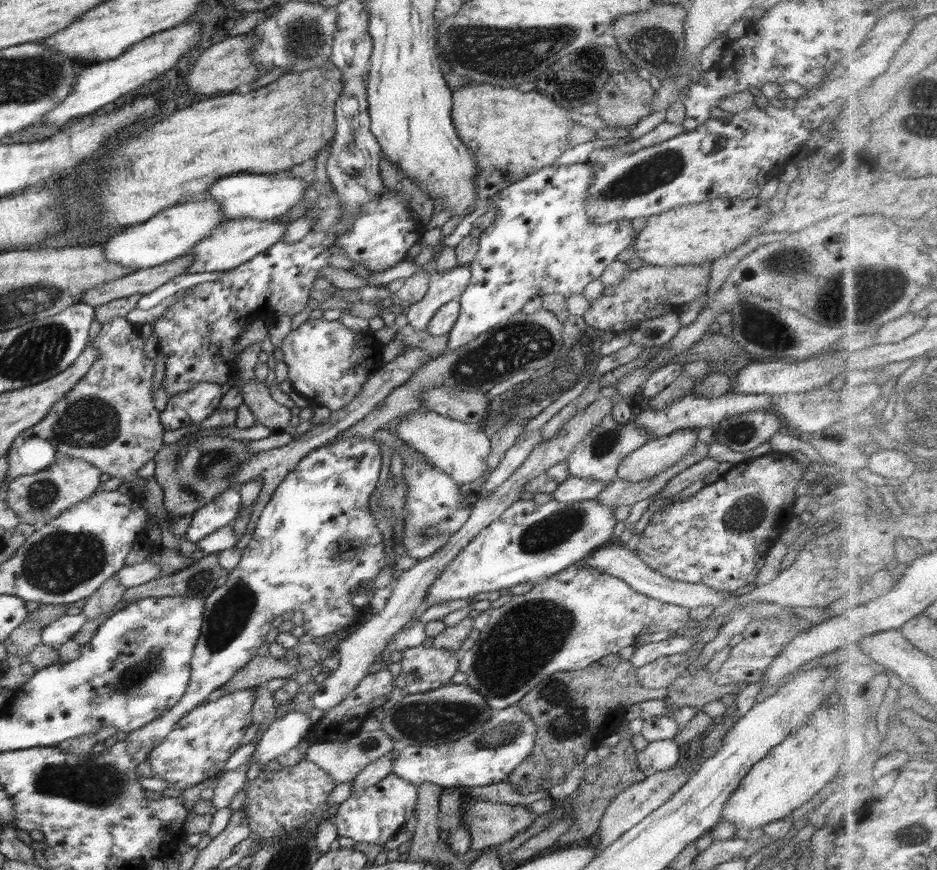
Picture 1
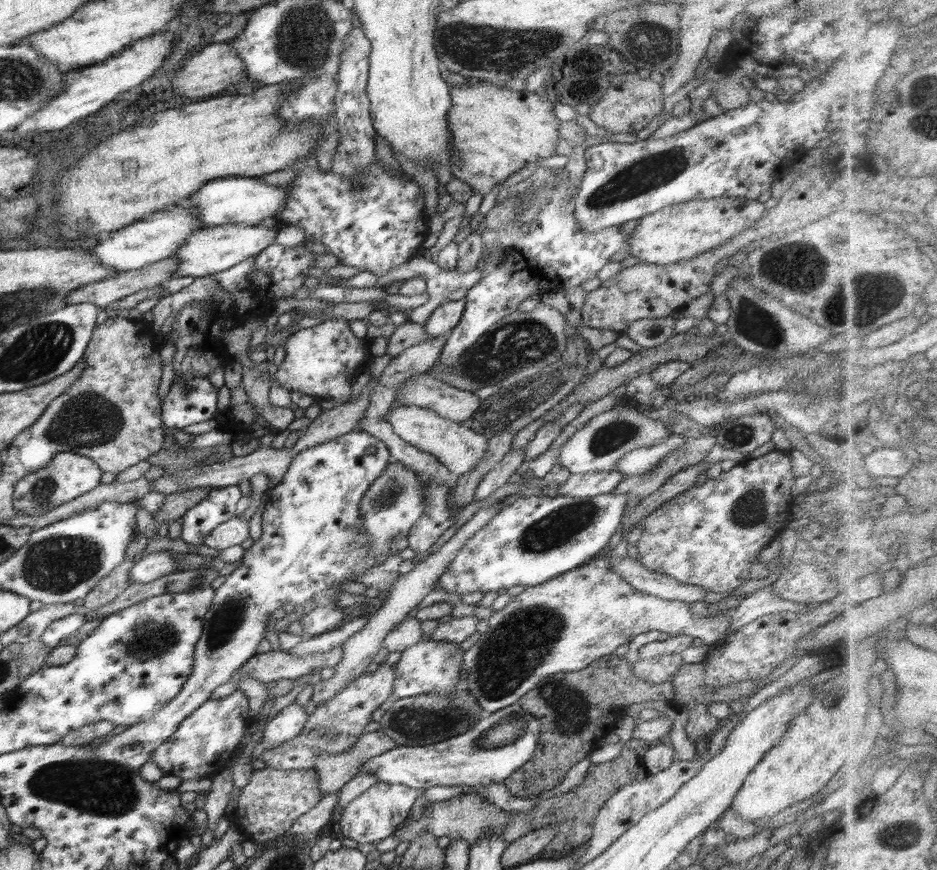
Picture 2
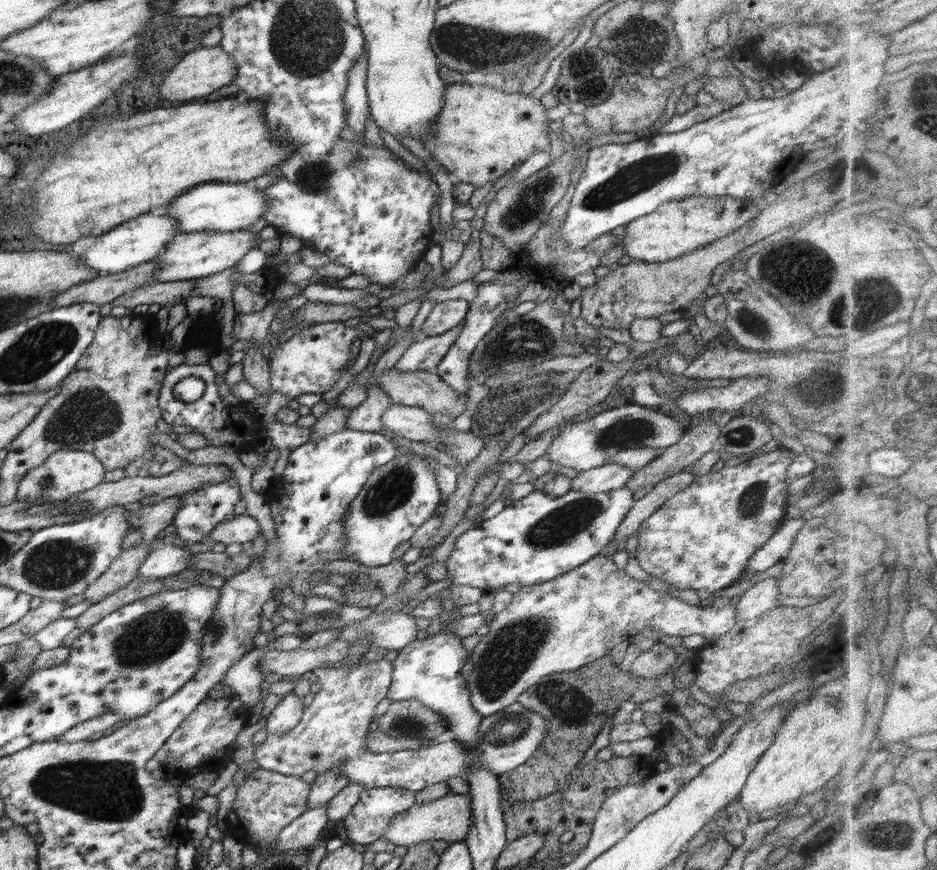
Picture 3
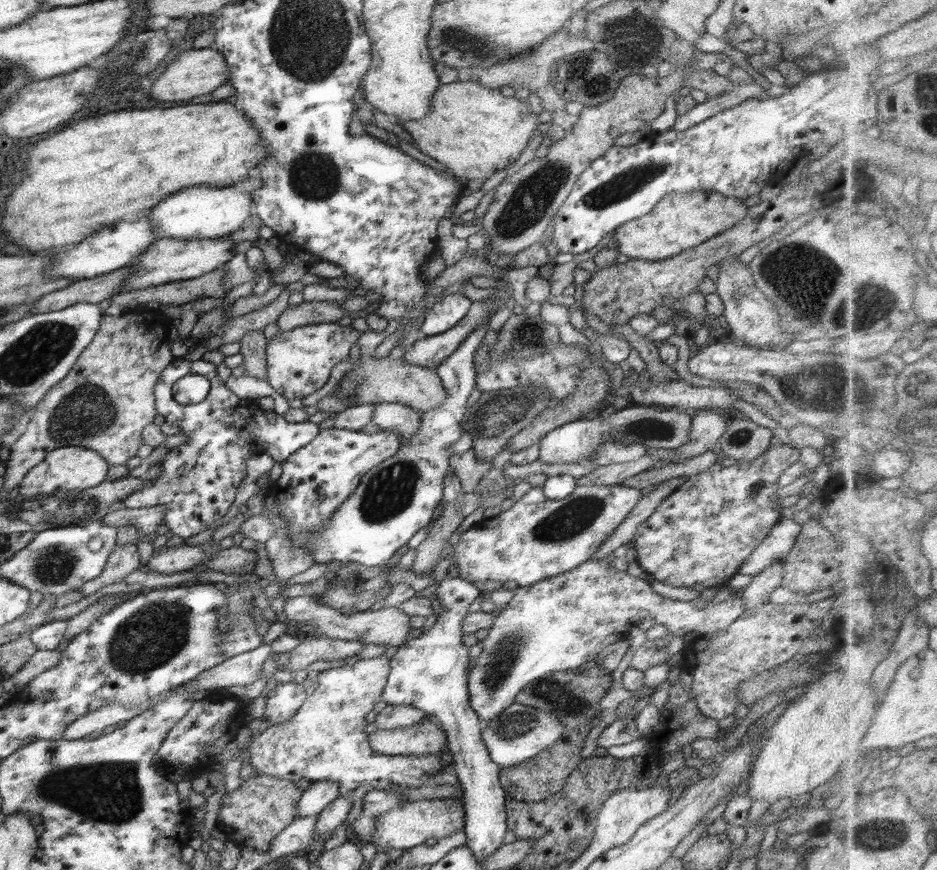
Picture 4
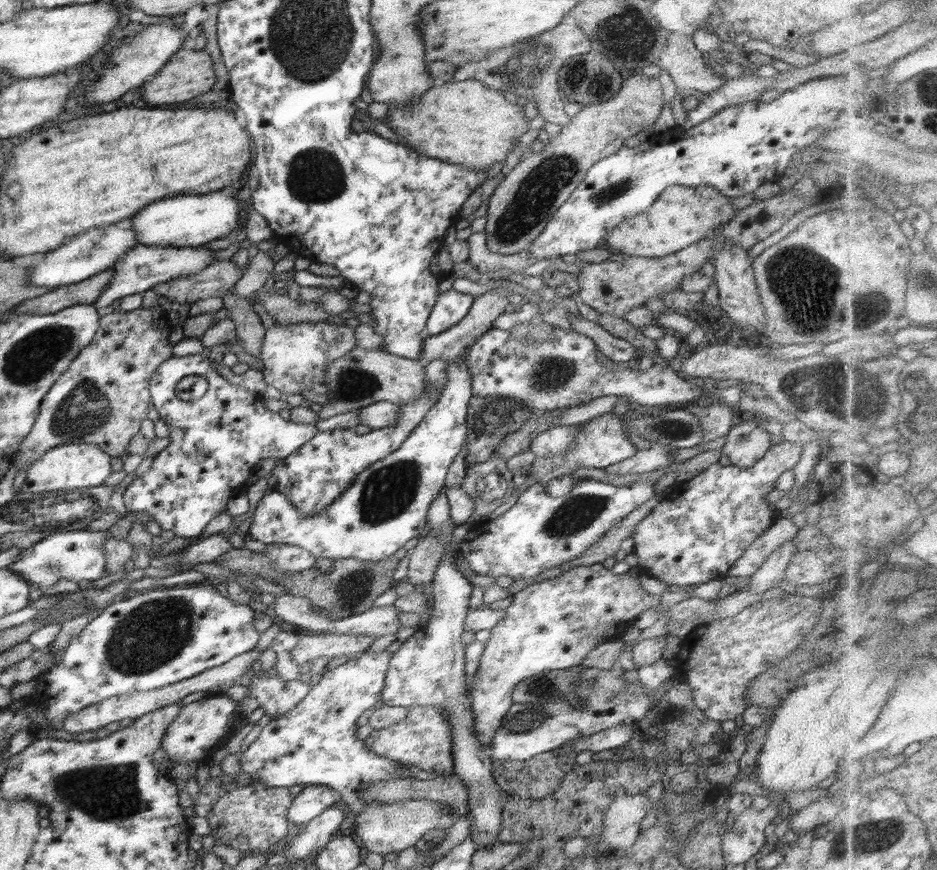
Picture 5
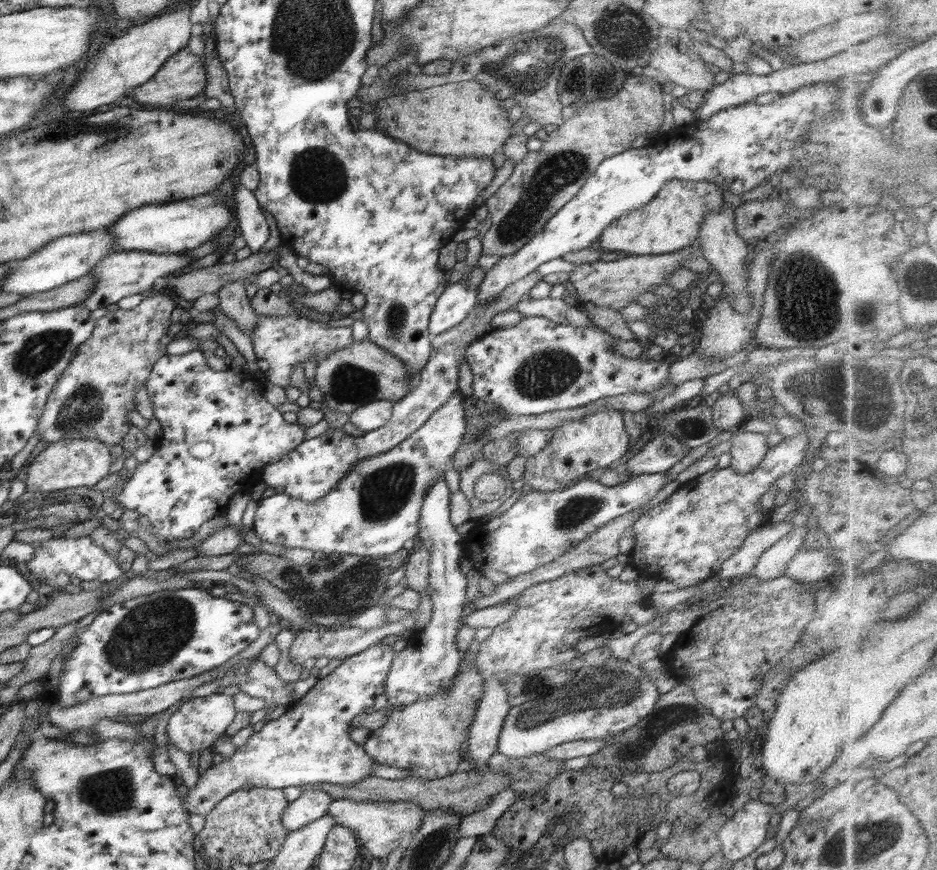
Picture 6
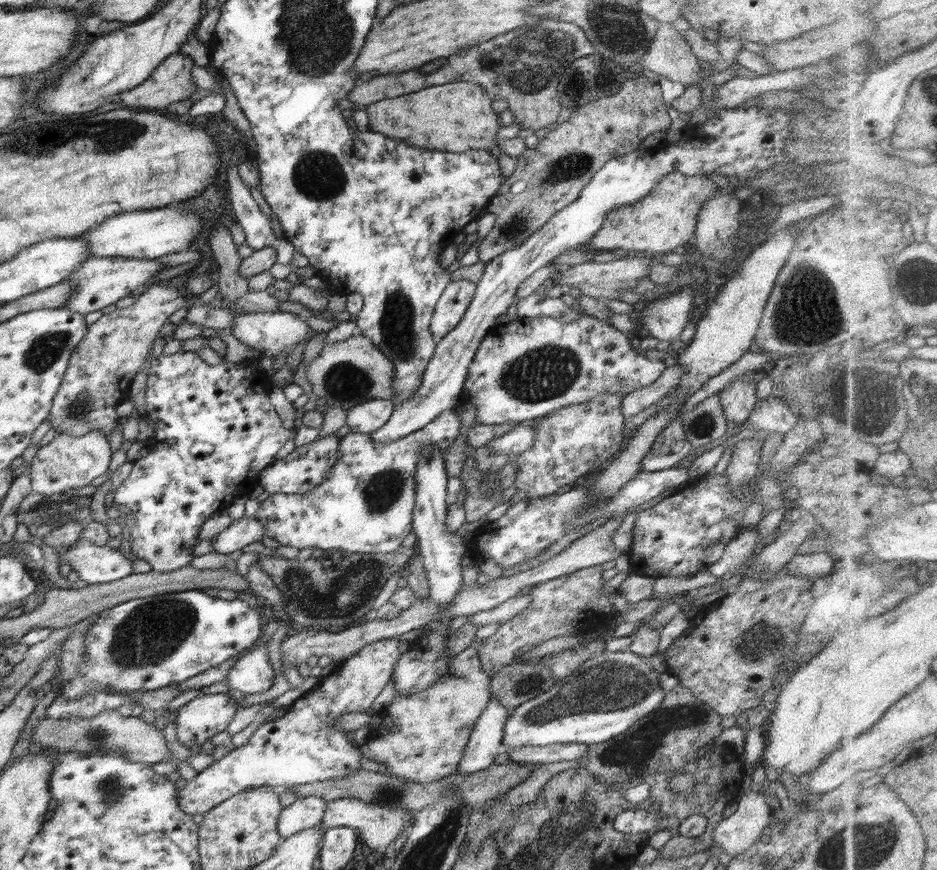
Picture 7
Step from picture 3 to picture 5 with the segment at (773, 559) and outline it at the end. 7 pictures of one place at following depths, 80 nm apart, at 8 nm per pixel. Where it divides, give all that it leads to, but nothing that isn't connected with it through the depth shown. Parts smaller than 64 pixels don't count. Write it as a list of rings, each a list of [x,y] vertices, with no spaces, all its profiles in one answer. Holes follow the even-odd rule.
[[[790,517],[776,518],[772,526],[763,532],[753,544],[750,544],[746,553],[734,562],[730,571],[726,573],[726,577],[752,577],[764,565],[766,559],[776,549],[780,549],[784,543],[795,538],[798,531],[798,526]]]

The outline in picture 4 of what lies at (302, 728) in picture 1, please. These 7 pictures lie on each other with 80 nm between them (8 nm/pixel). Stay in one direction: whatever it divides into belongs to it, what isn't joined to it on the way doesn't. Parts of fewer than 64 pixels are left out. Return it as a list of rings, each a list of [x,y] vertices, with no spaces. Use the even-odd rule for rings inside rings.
[[[291,681],[287,684],[277,682],[269,694],[262,693],[261,696],[266,702],[263,716],[272,725],[290,720],[306,701],[307,693],[302,685]]]

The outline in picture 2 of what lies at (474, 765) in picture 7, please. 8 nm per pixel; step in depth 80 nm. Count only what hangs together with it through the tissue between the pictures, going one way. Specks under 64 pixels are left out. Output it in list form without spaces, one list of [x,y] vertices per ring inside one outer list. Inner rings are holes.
[[[601,557],[546,583],[527,587],[521,594],[512,597],[507,605],[504,610],[490,616],[488,630],[481,634],[478,643],[464,651],[462,657],[461,672],[466,674],[467,690],[485,714],[517,703],[524,694],[555,672],[576,672],[586,668],[595,660],[612,654],[621,644],[632,642],[640,634],[658,631],[670,637],[690,635],[713,647],[730,630],[728,613],[719,616],[713,611],[710,616],[698,618],[684,602],[670,602],[636,591],[620,575],[608,569]]]

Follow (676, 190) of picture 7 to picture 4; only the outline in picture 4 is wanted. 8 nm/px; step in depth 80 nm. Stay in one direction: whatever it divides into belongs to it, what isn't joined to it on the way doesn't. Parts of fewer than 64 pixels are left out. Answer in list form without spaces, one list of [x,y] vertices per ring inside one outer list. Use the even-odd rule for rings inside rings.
[[[674,191],[659,200],[649,214],[619,226],[611,245],[630,259],[664,260],[738,225],[746,217],[748,208],[746,201],[714,191]]]

